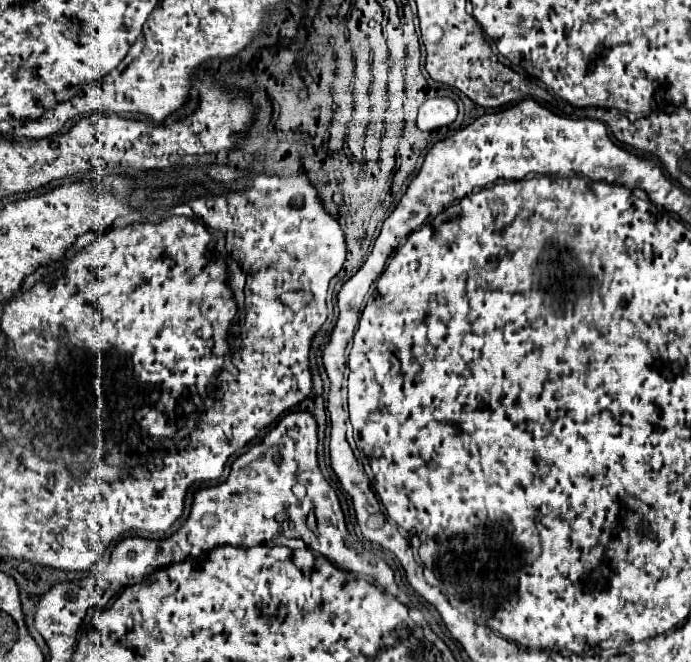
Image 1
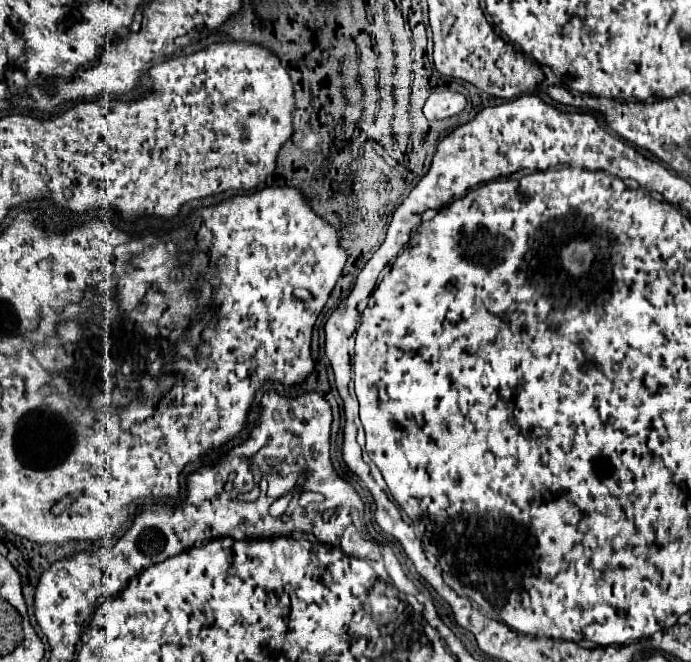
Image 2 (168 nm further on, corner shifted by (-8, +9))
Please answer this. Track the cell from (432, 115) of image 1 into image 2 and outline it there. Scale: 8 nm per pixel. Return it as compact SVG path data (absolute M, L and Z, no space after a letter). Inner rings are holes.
M441 90L441 92L433 92L425 106L425 118L427 120L443 120L443 118L451 118L455 114L459 114L465 108L467 100L463 94L453 92L453 90Z

